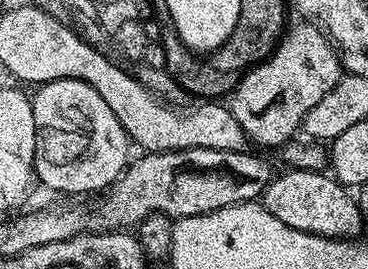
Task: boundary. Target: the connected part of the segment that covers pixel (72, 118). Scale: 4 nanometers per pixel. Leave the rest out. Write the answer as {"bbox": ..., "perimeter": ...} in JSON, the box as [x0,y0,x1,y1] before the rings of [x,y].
{"bbox":[32,79,130,197],"perimeter":[[[60,79],[42,83],[32,96],[35,113],[36,182],[62,191],[62,196],[77,197],[88,191],[101,193],[113,186],[130,162],[129,134],[119,125],[119,117],[111,113],[107,101],[95,93],[91,85],[78,79]]]}

